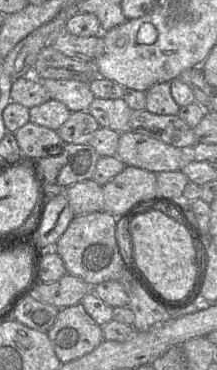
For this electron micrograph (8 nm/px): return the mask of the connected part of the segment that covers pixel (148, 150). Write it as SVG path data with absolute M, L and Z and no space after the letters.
M133 131L121 133L115 155L126 166L154 173L181 171L190 152Z

